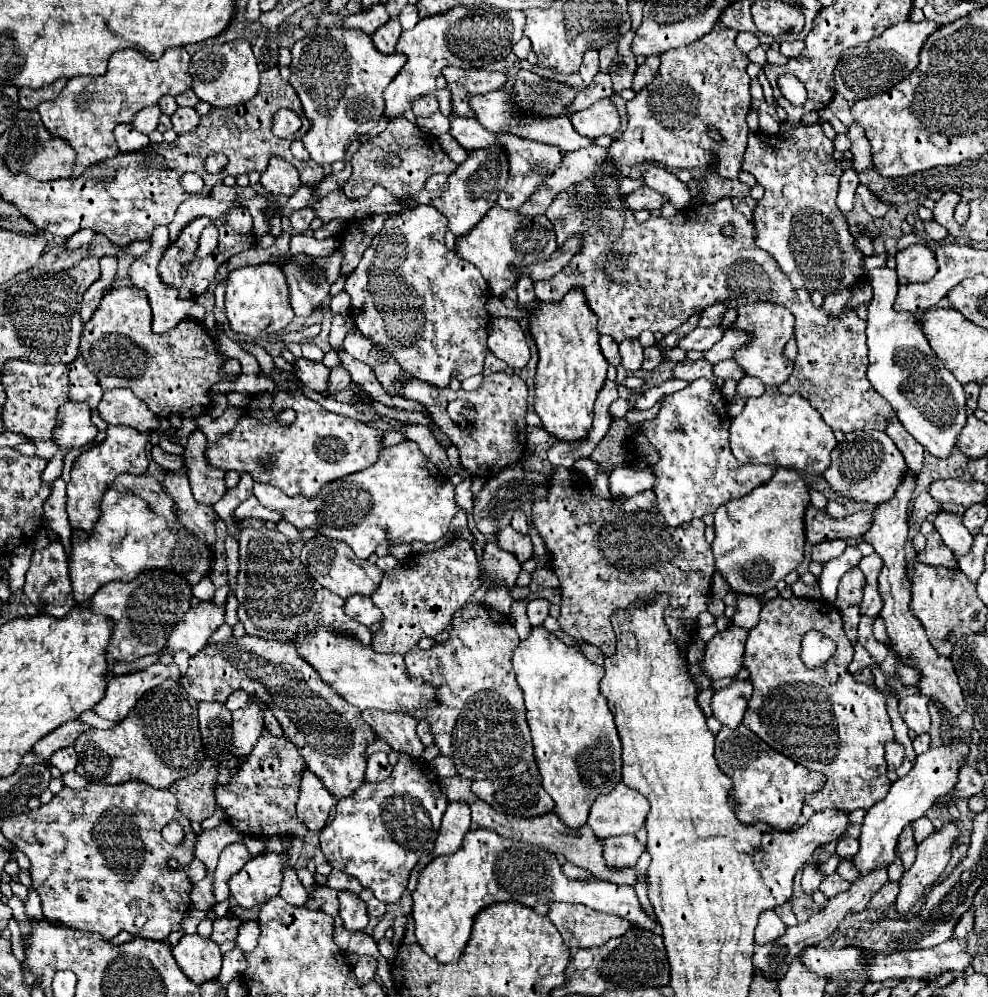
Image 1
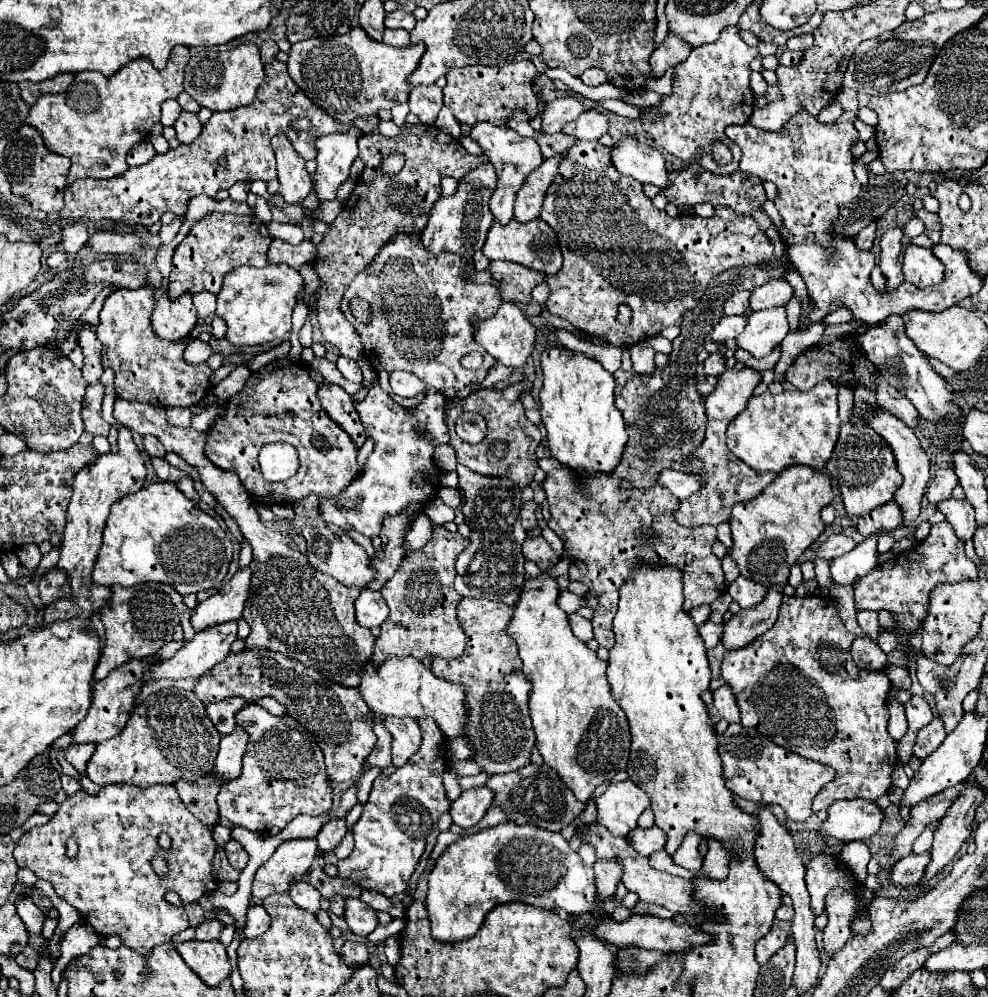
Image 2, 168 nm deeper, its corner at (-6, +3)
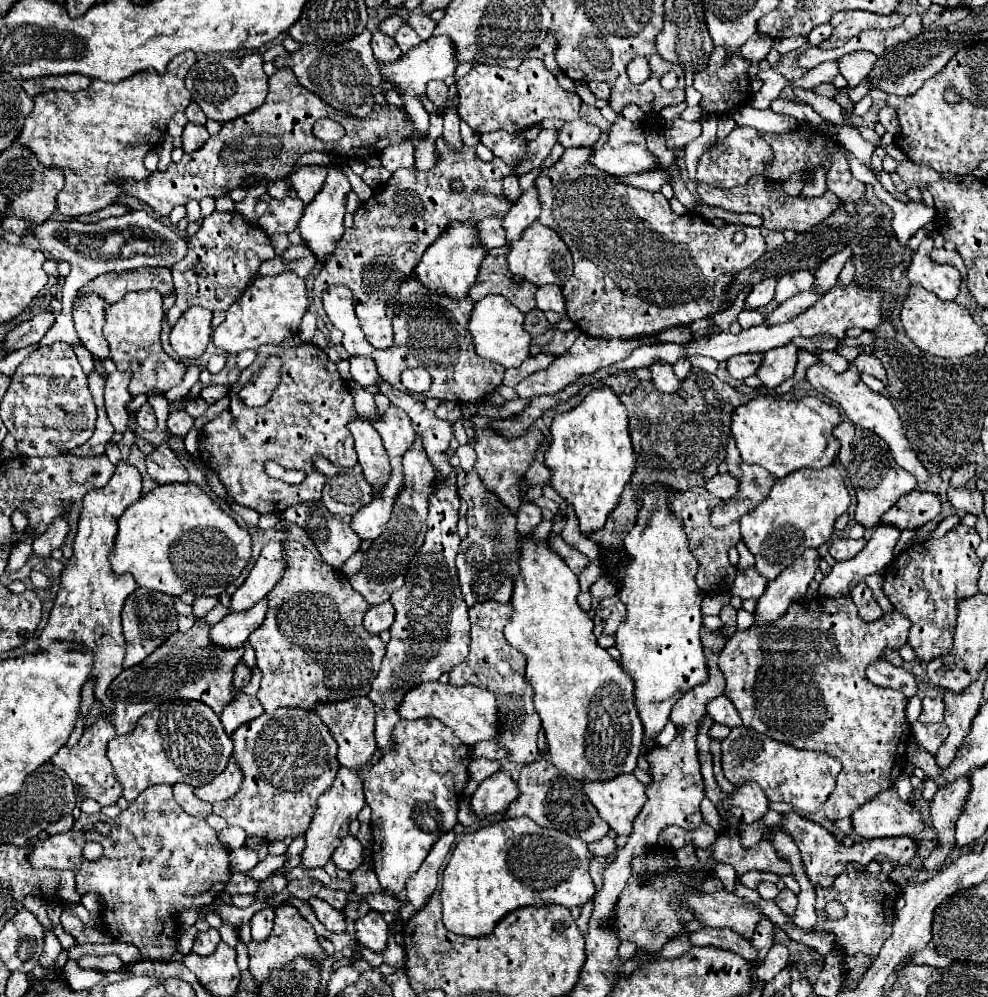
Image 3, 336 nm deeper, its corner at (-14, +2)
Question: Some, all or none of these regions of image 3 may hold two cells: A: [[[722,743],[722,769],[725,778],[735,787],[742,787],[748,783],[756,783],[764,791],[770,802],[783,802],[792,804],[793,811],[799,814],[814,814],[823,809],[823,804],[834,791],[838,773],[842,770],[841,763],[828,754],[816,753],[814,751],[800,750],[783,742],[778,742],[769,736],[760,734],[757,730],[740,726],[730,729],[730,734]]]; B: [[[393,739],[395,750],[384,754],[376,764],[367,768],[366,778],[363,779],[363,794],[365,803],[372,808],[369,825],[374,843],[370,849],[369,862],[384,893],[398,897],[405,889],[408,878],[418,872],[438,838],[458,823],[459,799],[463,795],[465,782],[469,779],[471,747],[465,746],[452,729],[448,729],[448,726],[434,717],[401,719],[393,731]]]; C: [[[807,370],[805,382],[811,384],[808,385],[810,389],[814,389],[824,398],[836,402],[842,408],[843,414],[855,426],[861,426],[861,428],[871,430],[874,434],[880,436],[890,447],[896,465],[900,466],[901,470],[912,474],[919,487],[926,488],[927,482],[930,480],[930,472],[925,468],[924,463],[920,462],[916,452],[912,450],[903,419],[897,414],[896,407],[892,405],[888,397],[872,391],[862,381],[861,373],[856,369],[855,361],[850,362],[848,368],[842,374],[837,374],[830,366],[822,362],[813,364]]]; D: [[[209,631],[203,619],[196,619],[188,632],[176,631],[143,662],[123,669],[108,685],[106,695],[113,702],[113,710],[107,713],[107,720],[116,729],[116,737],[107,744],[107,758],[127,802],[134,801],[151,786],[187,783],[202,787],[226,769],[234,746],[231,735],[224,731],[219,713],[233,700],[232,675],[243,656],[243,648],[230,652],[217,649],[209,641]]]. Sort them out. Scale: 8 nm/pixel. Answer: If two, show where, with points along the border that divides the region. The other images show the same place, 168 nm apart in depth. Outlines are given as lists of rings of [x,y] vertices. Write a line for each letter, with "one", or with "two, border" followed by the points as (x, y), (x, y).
A: one
B: one
C: one
D: two, border (218, 713), (197, 699), (169, 699), (144, 713), (132, 731), (116, 735)

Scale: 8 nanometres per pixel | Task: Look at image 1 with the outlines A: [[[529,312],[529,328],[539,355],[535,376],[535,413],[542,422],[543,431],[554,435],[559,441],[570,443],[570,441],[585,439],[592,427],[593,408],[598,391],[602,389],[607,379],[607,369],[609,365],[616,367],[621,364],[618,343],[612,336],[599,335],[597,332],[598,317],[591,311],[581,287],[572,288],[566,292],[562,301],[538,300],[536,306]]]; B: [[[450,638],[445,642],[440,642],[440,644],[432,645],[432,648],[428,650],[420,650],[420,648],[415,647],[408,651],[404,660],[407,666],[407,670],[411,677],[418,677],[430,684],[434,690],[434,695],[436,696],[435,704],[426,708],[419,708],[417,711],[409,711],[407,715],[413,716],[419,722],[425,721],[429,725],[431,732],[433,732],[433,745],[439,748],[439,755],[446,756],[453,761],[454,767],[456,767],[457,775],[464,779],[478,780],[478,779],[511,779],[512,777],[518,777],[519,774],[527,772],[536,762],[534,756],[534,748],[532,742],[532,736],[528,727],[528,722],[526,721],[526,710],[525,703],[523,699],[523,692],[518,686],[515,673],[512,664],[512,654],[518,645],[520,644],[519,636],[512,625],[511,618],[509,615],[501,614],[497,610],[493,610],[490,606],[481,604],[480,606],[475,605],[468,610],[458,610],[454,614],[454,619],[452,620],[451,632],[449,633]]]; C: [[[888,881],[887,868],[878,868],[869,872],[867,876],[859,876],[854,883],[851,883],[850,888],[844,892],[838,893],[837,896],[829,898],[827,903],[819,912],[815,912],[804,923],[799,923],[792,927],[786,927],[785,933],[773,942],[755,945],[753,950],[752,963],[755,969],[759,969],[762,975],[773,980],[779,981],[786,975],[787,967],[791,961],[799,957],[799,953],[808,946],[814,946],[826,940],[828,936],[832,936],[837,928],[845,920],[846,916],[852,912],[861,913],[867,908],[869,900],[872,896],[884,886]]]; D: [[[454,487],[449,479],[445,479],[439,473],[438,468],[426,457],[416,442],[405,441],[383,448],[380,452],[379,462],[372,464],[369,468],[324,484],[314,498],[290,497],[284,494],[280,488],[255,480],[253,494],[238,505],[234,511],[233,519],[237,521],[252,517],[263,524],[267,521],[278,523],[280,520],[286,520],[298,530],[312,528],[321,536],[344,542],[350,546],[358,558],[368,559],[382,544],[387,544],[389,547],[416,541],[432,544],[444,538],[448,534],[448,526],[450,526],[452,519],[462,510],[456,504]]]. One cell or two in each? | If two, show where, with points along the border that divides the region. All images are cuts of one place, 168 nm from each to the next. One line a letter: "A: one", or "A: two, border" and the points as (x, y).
A: two, border (600, 335), (598, 345), (601, 354), (609, 364)
B: one
C: one
D: two, border (253, 493), (263, 506), (275, 511), (281, 519)

